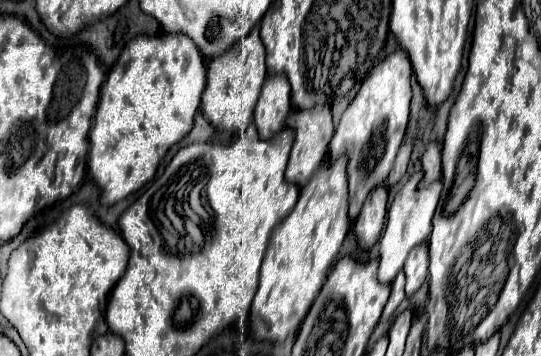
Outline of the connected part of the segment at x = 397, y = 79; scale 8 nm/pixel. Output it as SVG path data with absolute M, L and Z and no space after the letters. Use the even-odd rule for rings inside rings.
M397 50L397 52L389 54L383 62L379 62L371 70L371 74L363 80L355 100L343 112L341 122L335 130L335 136L329 144L331 160L337 160L339 156L349 158L347 174L349 174L349 218L351 220L355 220L359 216L361 206L367 200L367 196L371 194L371 190L385 184L385 180L393 168L397 150L405 138L405 130L407 130L407 122L409 122L409 102L411 102L409 78L411 78L411 62L409 62L409 56L405 50ZM381 126L385 126L385 132L383 132L385 142L387 142L385 152L383 152L383 158L377 162L377 168L373 168L373 172L369 172L363 166L363 152L369 146L371 136Z

